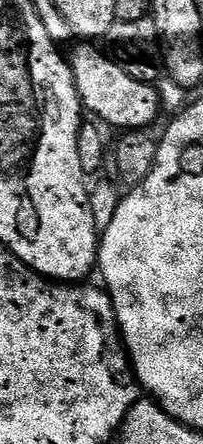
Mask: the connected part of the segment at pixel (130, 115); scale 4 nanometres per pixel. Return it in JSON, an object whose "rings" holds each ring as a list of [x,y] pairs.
{"rings":[[[76,43],[70,52],[70,64],[74,83],[78,87],[80,104],[85,110],[93,113],[97,122],[105,126],[113,125],[116,131],[147,130],[162,114],[160,91],[155,84],[134,79],[126,75],[117,61],[103,48],[95,49],[92,43]]]}

